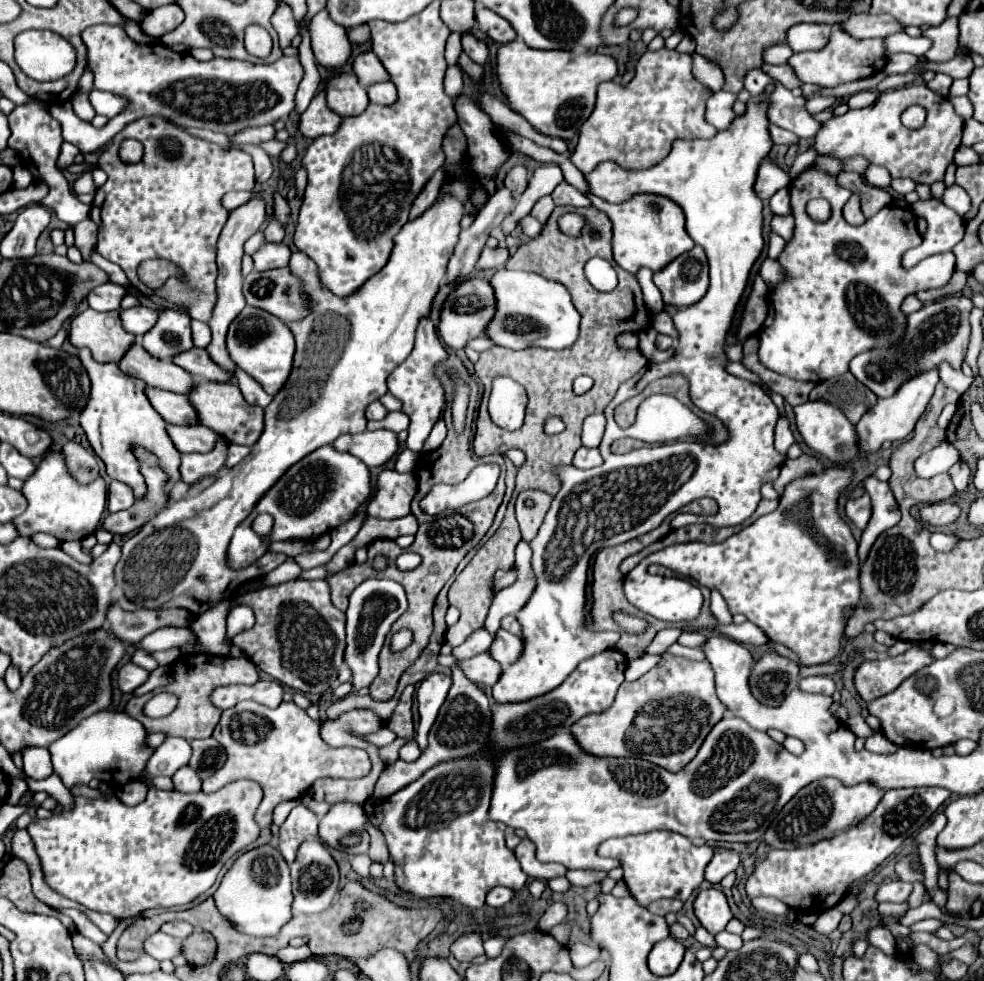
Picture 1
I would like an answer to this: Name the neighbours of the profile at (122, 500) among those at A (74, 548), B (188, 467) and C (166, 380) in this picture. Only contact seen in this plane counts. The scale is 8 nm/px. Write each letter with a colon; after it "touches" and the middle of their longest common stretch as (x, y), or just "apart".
A: apart
B: apart
C: apart

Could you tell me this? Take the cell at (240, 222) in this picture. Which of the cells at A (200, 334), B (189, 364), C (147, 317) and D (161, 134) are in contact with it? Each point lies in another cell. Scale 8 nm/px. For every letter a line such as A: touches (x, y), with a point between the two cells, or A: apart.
A: touches (210, 334)
B: touches (216, 364)
C: apart
D: touches (216, 267)

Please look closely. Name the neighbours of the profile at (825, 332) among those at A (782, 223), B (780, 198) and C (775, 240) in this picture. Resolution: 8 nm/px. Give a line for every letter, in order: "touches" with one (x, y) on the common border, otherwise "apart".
A: touches (793, 228)
B: touches (790, 201)
C: touches (781, 251)

